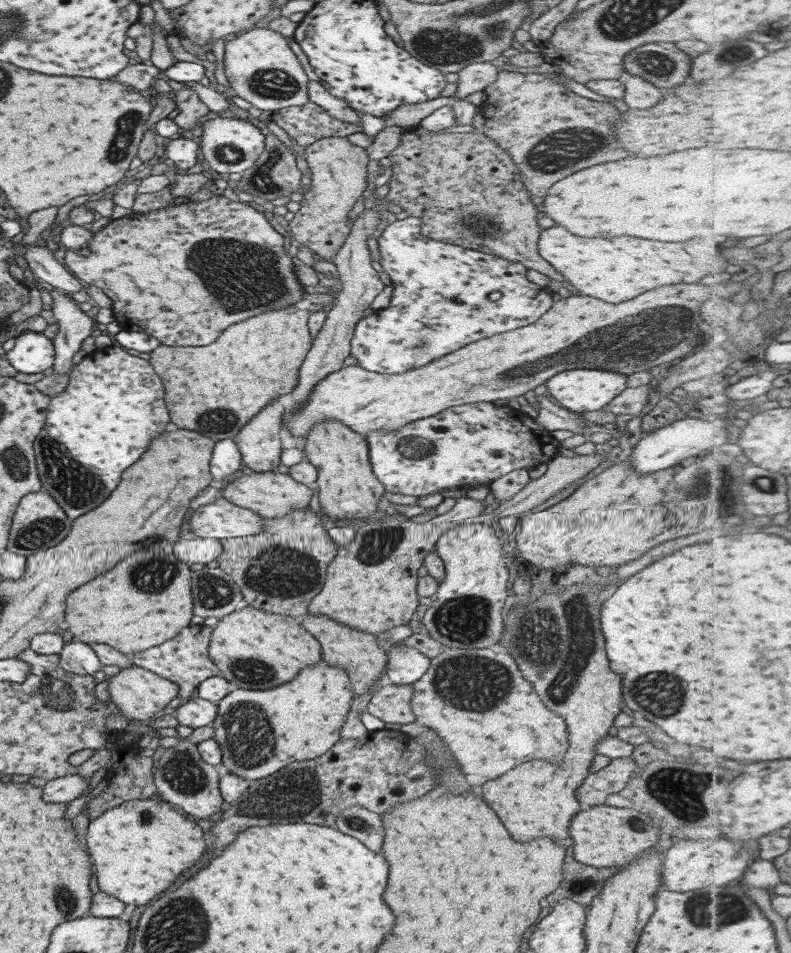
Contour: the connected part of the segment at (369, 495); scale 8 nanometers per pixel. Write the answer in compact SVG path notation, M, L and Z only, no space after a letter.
M321 420L313 424L305 440L303 450L316 470L317 506L326 524L369 518L377 510L384 488L372 473L365 438L337 420Z

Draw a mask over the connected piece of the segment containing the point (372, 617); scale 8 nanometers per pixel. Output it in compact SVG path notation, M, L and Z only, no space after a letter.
M401 514L365 521L355 528L355 536L349 544L336 548L335 556L327 564L320 592L308 602L306 612L327 616L374 636L389 628L410 624L411 614L418 605L417 569L439 536L441 528L431 522L417 524Z

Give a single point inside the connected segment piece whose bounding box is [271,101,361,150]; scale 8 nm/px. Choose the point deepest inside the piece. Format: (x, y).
(305, 123)

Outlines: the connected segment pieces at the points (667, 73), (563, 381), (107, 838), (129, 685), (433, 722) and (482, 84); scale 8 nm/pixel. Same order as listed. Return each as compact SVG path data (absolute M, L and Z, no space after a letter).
M659 41L632 48L621 61L625 72L659 88L673 88L689 76L691 57L682 45Z
M576 368L575 370L558 372L543 384L547 388L546 392L559 406L574 413L581 413L604 409L611 398L615 398L615 396L626 389L627 377L627 375L613 371Z
M157 799L131 800L103 812L99 818L91 820L85 832L87 854L95 866L95 876L101 892L115 896L117 900L133 906L145 906L157 898L165 888L169 888L181 874L191 866L199 864L205 854L203 832L195 822L177 812L167 802Z
M131 664L129 668L121 668L118 673L107 680L109 701L121 709L121 713L130 719L151 720L175 698L178 694L177 684L157 676L154 672L145 670L141 666Z
M444 647L441 653L429 660L425 674L412 685L409 707L415 715L414 722L423 723L437 734L452 758L457 758L463 774L479 774L485 780L493 780L527 760L549 760L559 766L567 751L568 734L564 718L543 706L508 653L495 653L489 648Z
M471 62L458 70L456 91L453 99L464 98L466 95L483 91L491 82L494 82L499 69L488 62Z

